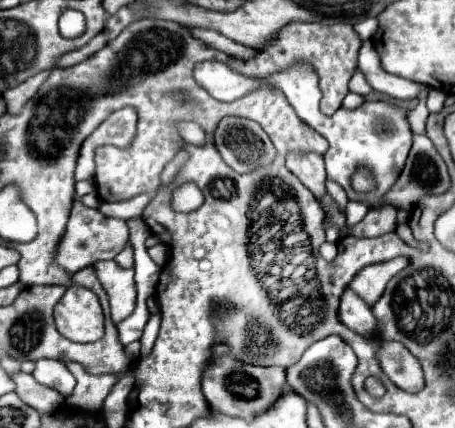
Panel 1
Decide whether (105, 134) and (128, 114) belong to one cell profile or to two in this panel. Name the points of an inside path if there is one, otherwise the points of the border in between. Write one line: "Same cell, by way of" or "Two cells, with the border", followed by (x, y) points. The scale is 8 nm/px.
Same cell, by way of (103, 130)

